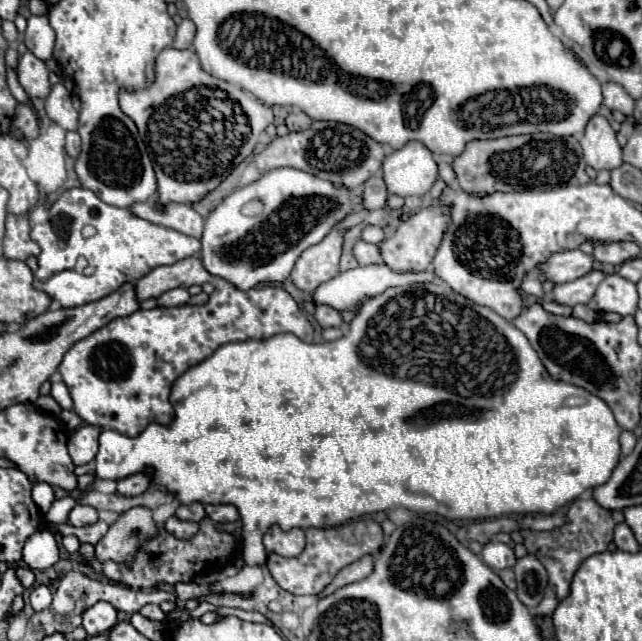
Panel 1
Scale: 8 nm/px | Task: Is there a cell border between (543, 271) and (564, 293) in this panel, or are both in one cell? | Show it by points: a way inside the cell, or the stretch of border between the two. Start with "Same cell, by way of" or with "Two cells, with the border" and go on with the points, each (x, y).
Two cells, with the border (555, 284), (571, 282), (572, 280), (576, 280), (576, 278), (581, 278), (582, 276), (585, 276), (587, 273), (592, 272), (592, 270), (596, 268)

